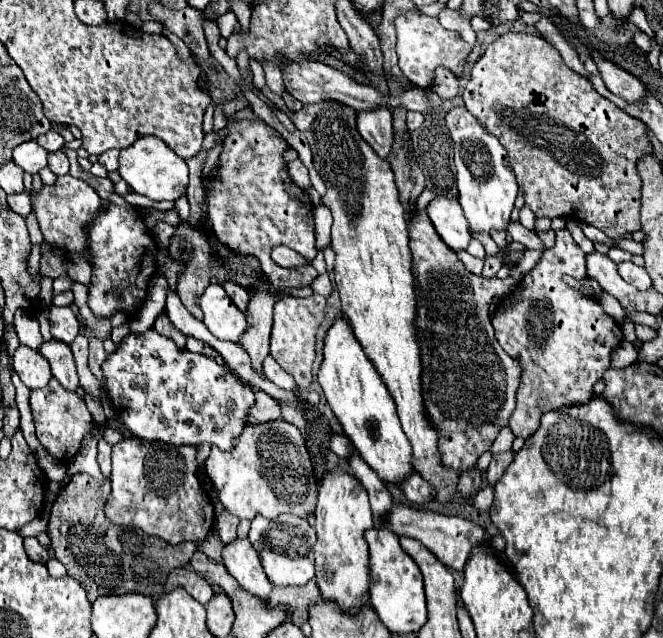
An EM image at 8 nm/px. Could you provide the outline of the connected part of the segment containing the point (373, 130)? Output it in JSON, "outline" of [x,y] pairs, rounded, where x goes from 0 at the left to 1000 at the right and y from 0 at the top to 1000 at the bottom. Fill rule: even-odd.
{"outline":[[[582,169],[564,176],[540,176],[540,207],[564,232],[573,248],[582,248],[591,229],[591,179]]]}

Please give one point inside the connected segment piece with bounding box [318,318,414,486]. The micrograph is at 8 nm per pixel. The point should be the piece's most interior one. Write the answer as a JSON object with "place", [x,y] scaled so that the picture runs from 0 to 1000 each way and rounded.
{"place":[537,618]}

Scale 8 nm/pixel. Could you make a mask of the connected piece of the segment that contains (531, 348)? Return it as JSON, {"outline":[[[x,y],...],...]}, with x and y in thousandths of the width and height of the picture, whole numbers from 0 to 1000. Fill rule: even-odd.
{"outline":[[[857,361],[839,364],[839,382],[830,392],[817,395],[814,411],[796,426],[766,464],[757,464],[742,511],[748,517],[748,533],[754,542],[775,561],[787,567],[790,586],[784,592],[784,605],[778,614],[778,639],[769,655],[769,671],[775,683],[799,687],[811,668],[814,652],[830,643],[842,643],[845,636],[860,633],[884,633],[893,624],[893,605],[908,592],[911,580],[920,577],[920,552],[938,536],[935,511],[908,486],[905,473],[896,464],[887,464],[869,451],[851,445],[851,429],[881,439],[884,436],[884,401],[866,379]]]}

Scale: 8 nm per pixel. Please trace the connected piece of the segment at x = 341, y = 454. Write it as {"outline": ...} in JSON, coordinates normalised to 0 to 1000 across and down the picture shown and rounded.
{"outline":[[[504,680],[504,687],[498,683],[498,699],[501,699],[501,708],[510,715],[510,718],[516,718],[516,721],[525,721],[525,708],[528,708],[528,696],[525,696],[525,690],[519,690],[516,683],[507,683]]]}

